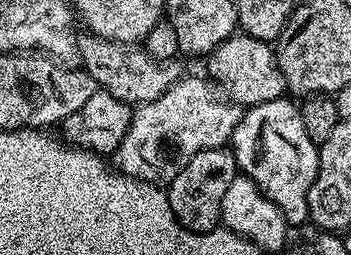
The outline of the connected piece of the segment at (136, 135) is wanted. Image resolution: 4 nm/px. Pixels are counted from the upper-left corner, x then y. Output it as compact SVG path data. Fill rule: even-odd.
M185 75L180 81L176 81L167 92L159 95L159 99L146 105L136 106L131 119L131 127L127 131L127 135L123 135L123 143L119 143L115 154L116 168L120 172L126 173L128 177L165 187L175 179L175 175L179 175L179 171L183 171L183 167L187 167L187 163L191 163L191 155L195 155L197 151L210 149L210 142L217 147L228 146L233 140L235 131L235 126L229 125L229 121L239 123L243 109L242 106L235 105L222 96L216 88L209 93L211 89L205 89L208 83L209 81L204 76L189 77L189 75ZM192 137L193 145L181 145L184 141L191 140Z

